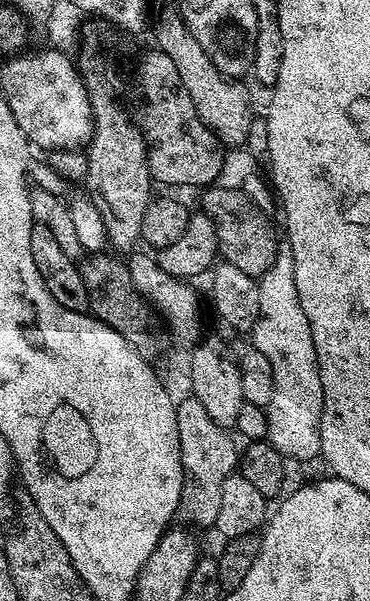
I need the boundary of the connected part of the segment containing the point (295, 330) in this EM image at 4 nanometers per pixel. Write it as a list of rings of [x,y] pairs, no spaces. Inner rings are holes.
[[[303,304],[298,311],[284,309],[280,317],[260,315],[256,321],[252,342],[267,357],[274,372],[274,390],[270,404],[264,409],[270,420],[265,436],[283,458],[310,461],[319,456],[322,448],[322,404],[325,401],[327,404],[328,397],[322,394],[322,373],[318,370],[320,349],[314,346],[316,330],[307,306]]]

